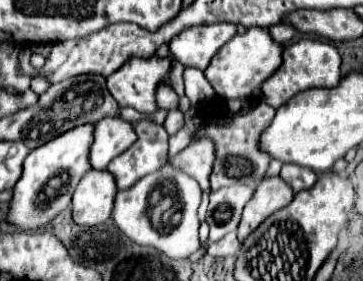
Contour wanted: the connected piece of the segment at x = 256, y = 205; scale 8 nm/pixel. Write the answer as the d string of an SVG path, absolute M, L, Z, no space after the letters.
M266 177L256 187L252 199L244 207L242 221L238 225L238 239L244 241L268 215L286 207L294 197L294 191L280 177Z

